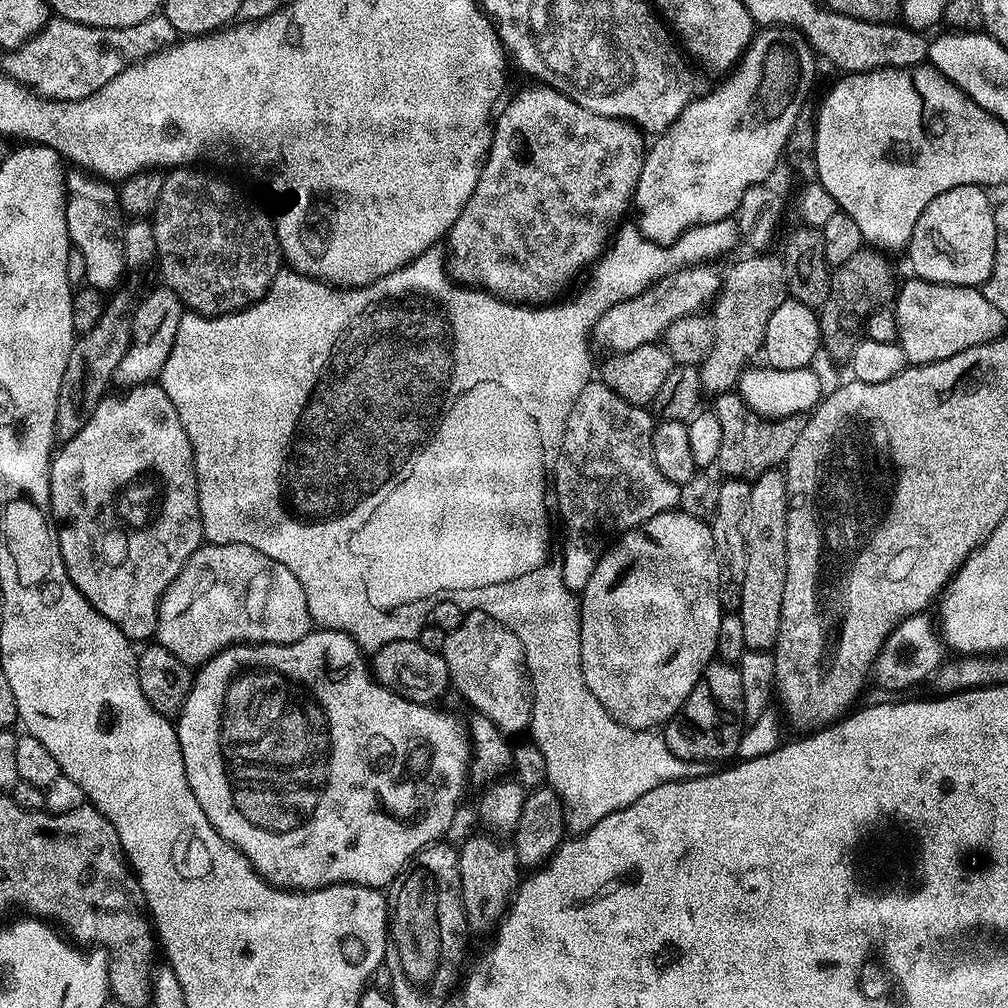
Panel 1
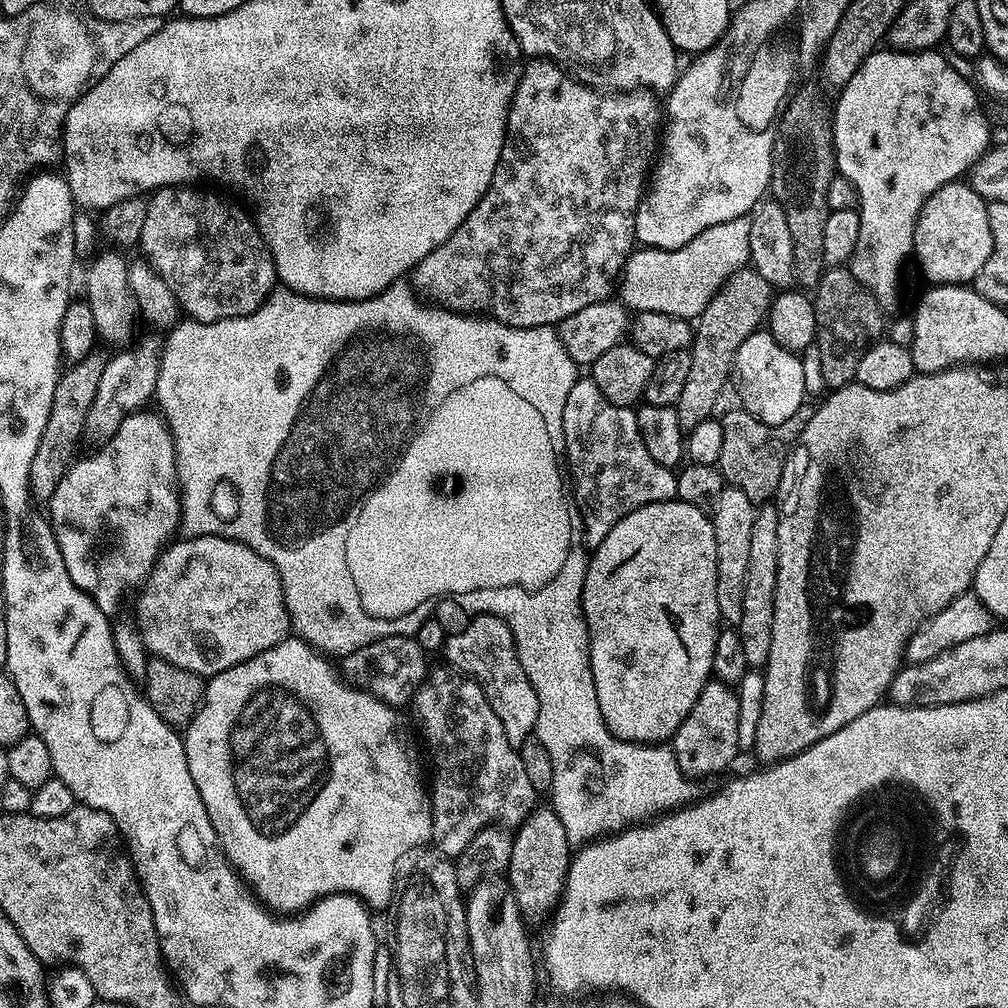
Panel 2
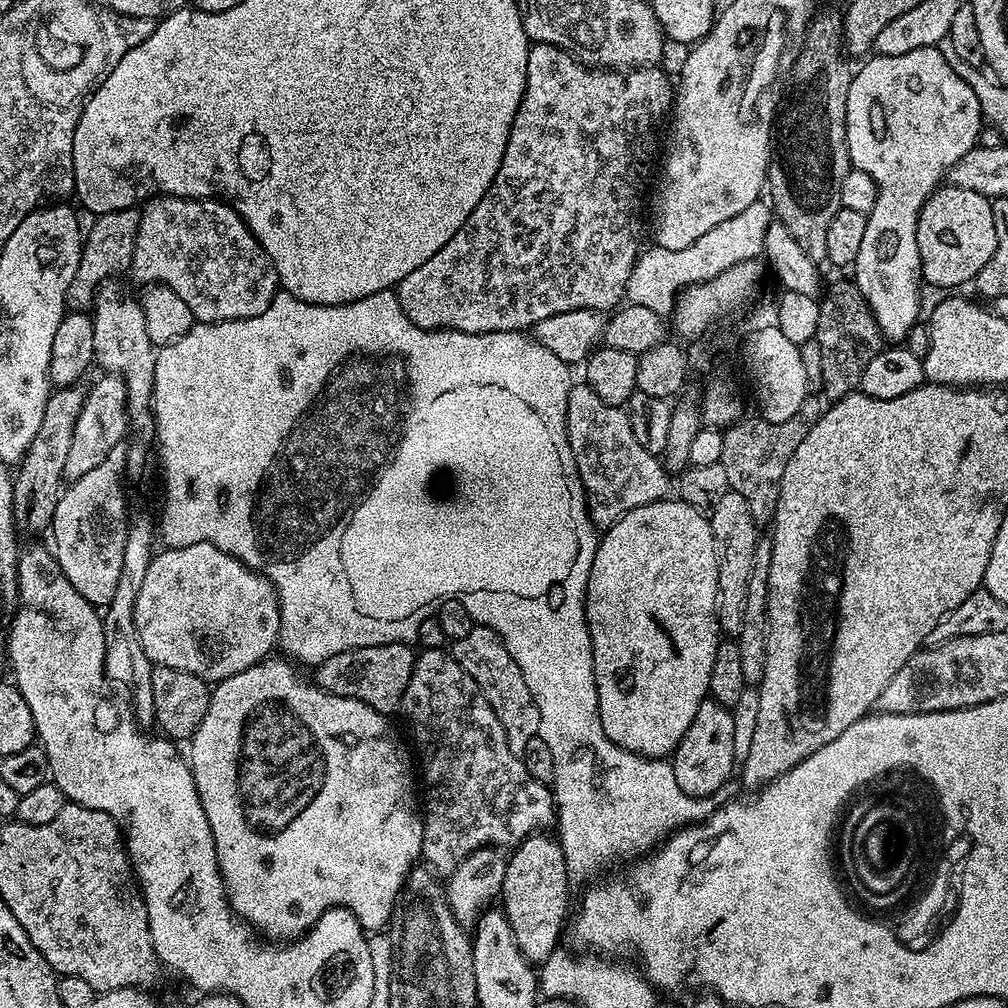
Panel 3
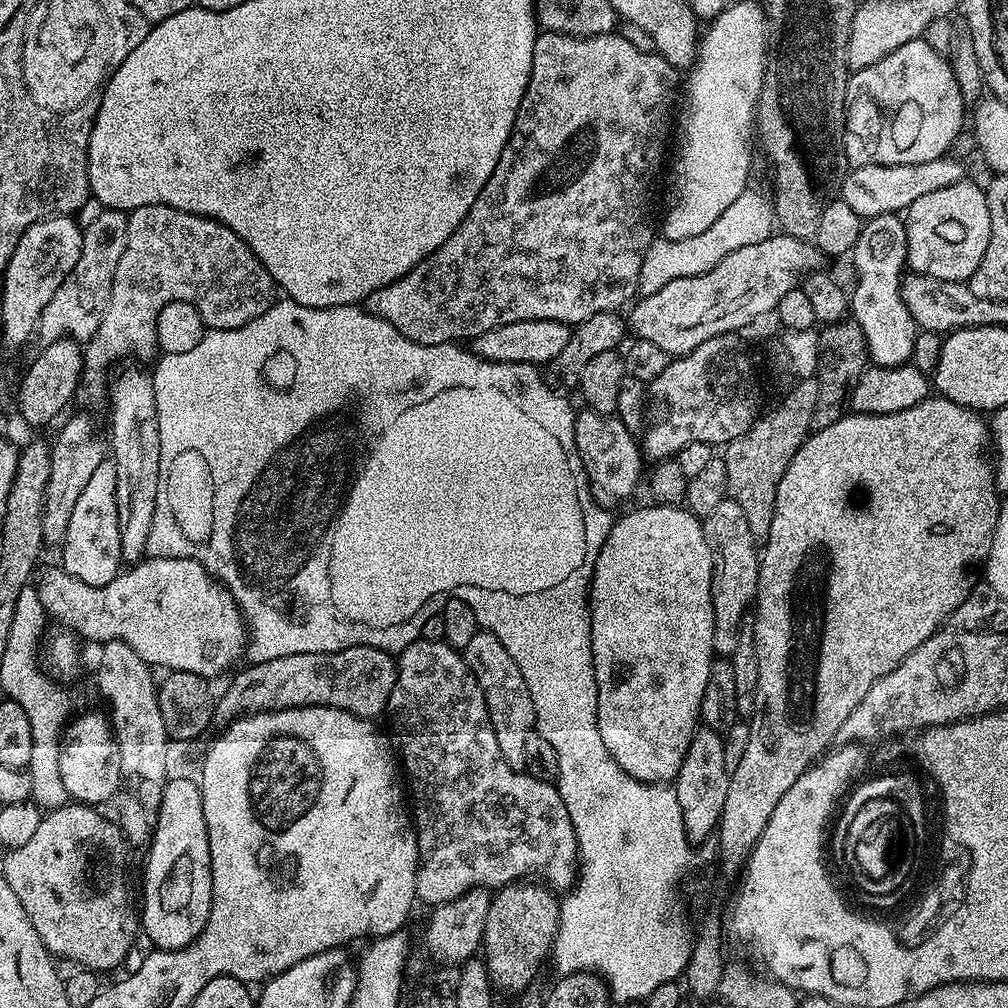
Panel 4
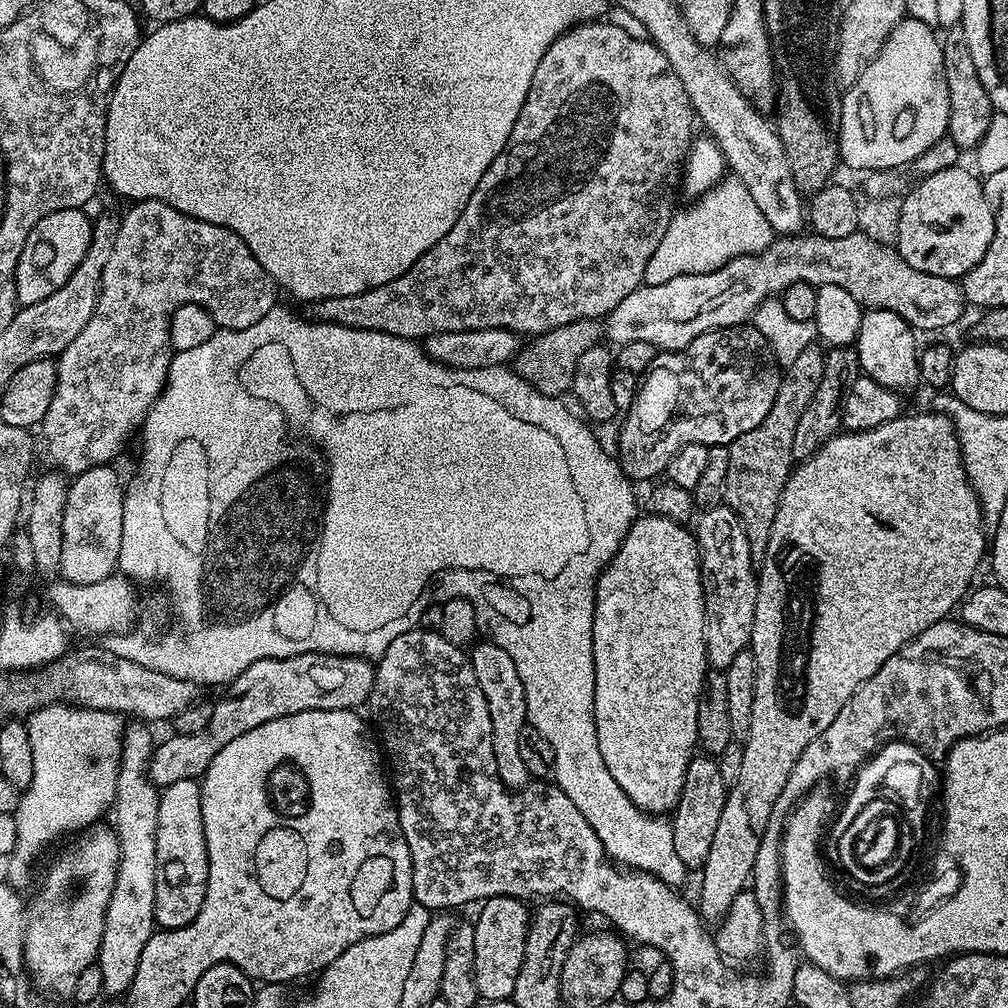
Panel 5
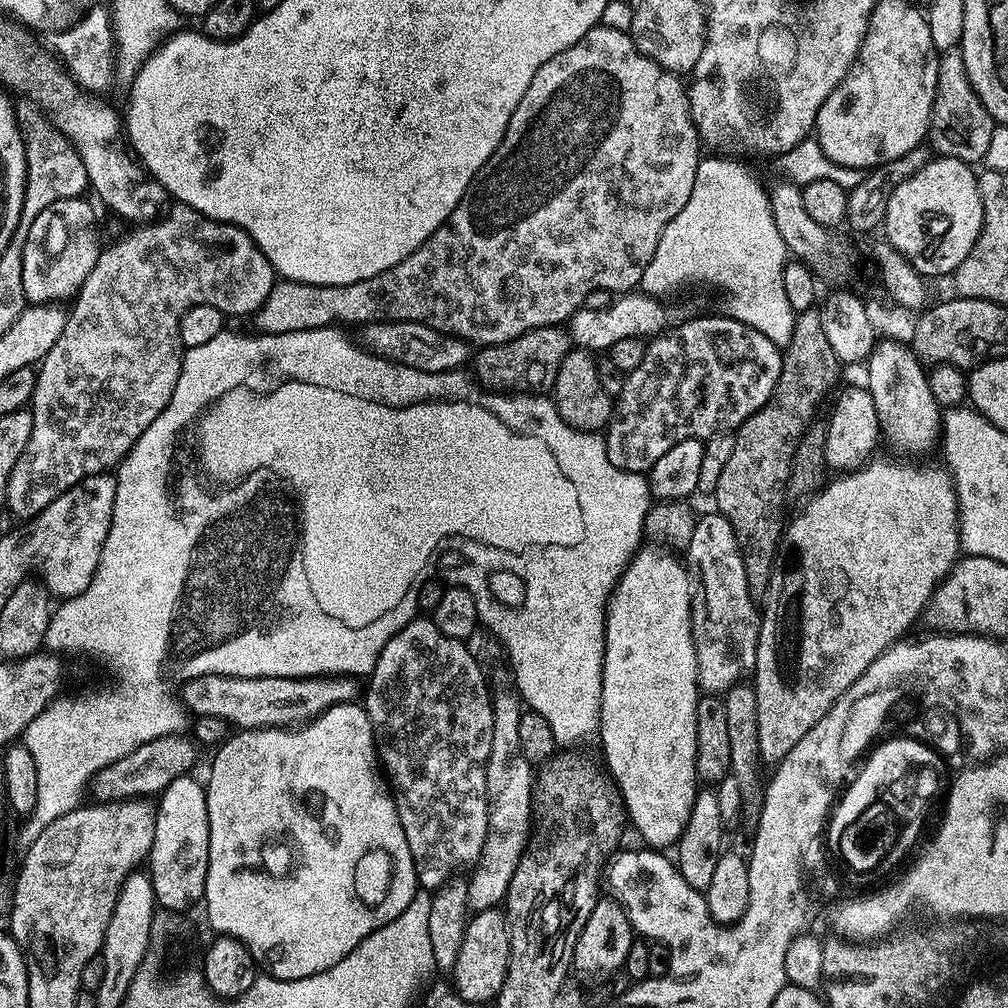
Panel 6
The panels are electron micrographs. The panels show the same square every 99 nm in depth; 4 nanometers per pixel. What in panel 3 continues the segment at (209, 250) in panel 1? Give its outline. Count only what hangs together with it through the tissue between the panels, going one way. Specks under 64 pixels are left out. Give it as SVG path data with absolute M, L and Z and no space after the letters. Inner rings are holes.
M153 196L139 209L139 213L140 229L134 242L130 276L140 286L164 284L183 300L208 300L207 319L212 322L254 318L262 314L266 306L270 306L278 291L276 271L258 238L254 238L231 204L219 198L191 200L181 196Z

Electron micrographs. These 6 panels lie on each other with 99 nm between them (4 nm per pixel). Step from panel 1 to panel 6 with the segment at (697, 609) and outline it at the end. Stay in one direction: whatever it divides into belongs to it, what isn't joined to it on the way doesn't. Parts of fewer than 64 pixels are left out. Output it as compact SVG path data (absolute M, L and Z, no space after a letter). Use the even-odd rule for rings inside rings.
M660 546L641 547L613 588L604 613L604 673L598 737L608 763L607 775L618 789L627 819L652 850L671 849L679 840L698 791L696 703L702 689L696 682L698 666L692 637L694 585L685 561L671 554L676 555Z

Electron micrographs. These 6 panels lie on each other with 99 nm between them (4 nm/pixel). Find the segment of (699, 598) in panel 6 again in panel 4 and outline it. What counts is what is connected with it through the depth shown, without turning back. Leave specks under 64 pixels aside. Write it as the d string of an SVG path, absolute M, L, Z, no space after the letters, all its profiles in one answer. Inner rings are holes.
M726 498L714 514L703 517L704 536L712 547L712 605L714 606L714 649L721 657L731 657L734 646L738 642L740 625L745 623L747 614L756 599L756 583L760 575L760 557L758 555L758 541L752 537L752 531L746 518L742 515L742 506L730 498Z

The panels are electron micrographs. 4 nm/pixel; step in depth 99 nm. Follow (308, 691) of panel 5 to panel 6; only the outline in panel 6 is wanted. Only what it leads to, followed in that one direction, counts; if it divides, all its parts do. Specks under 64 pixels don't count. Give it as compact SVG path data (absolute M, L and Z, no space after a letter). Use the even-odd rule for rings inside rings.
M187 735L163 736L154 738L154 742L146 742L138 746L126 758L118 758L113 764L107 764L101 772L96 773L95 799L100 802L119 802L133 798L152 798L165 792L178 778L189 775L196 764L197 745Z

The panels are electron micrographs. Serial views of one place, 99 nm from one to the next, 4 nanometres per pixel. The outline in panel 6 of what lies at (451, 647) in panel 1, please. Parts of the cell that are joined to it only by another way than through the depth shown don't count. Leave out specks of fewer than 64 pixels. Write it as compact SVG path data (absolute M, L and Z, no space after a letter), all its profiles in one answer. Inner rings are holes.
M508 688L492 692L494 734L490 738L490 758L484 763L486 835L480 846L479 861L467 877L468 907L476 912L505 903L510 882L526 852L532 808L534 812L534 765L522 754L522 742L518 739L522 701Z

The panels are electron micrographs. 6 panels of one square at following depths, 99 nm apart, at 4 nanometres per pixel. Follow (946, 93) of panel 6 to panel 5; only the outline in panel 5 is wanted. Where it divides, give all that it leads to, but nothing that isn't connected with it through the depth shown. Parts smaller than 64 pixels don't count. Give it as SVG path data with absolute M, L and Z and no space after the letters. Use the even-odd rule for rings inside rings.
M963 23L955 24L943 33L940 49L946 74L946 88L950 90L948 136L961 150L976 150L990 127L994 109L990 102L990 94L986 94L986 86L982 86L982 78L978 78L978 69L975 68L974 58L970 54L970 42L966 38Z

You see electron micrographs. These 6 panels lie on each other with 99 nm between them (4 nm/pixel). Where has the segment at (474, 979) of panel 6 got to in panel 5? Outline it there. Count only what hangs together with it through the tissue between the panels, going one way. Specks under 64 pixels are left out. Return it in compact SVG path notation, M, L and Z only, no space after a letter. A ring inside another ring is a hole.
M491 896L479 905L480 913L474 917L474 970L476 971L476 995L481 1001L511 1000L514 994L514 982L522 970L522 958L526 955L530 908L519 896Z

